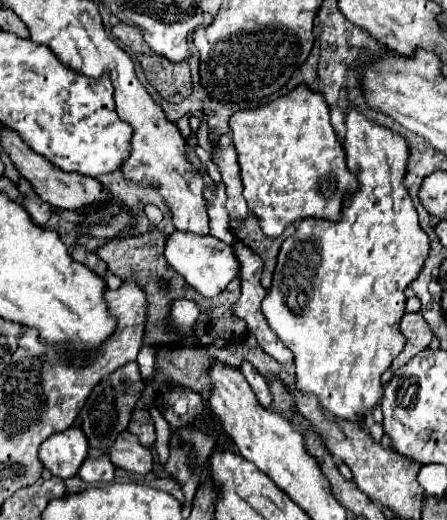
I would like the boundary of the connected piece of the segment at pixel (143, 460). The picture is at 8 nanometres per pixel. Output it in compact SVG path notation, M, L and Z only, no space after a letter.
M121 433L121 437L117 437L113 449L109 451L109 459L115 467L139 475L147 475L153 469L151 451L145 449L131 433Z

